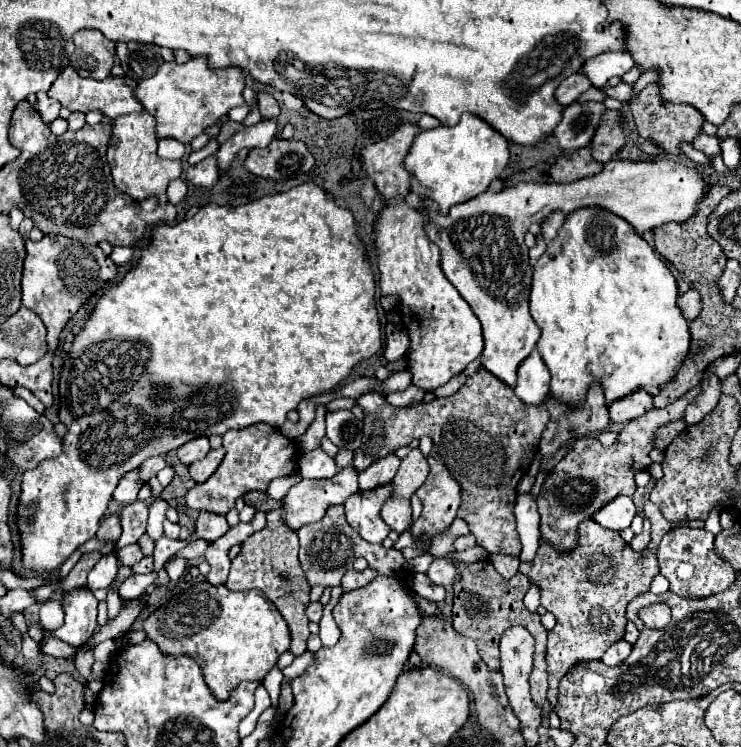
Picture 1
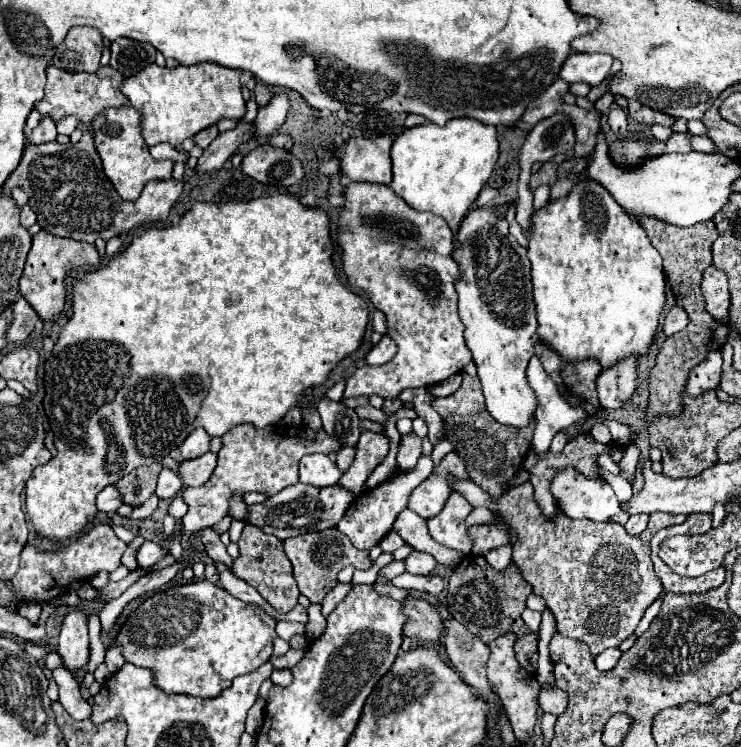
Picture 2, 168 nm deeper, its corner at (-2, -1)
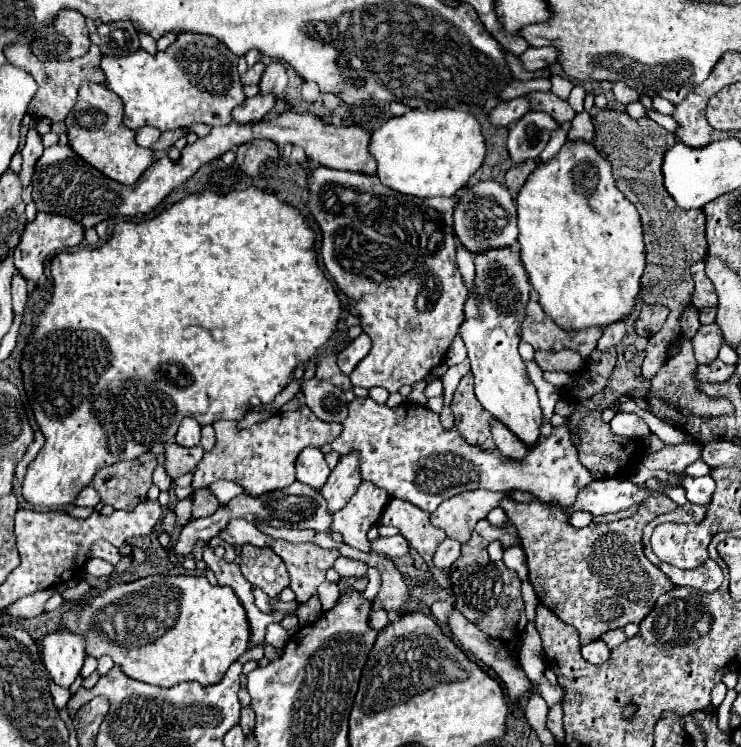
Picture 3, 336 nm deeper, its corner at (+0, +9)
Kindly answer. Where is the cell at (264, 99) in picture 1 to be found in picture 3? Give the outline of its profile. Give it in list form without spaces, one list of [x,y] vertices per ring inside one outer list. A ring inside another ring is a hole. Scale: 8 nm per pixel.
[[[256,64],[254,68],[248,68],[248,72],[246,74],[242,74],[242,84],[244,86],[252,86],[252,84],[258,84],[260,82],[260,78],[262,78],[262,72],[264,72],[264,64]]]

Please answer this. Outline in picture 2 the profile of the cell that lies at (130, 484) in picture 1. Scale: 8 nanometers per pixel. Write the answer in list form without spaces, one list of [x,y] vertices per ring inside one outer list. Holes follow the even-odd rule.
[[[114,486],[104,488],[98,496],[96,496],[96,508],[100,512],[114,512],[118,506],[122,506],[122,502],[118,500],[118,492],[114,492]]]

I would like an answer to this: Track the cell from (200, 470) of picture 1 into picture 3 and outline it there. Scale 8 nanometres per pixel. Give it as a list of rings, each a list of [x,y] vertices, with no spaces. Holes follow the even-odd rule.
[[[168,444],[166,446],[164,468],[166,468],[168,476],[172,480],[176,480],[176,478],[192,472],[198,466],[202,456],[204,456],[204,450],[200,446],[196,446],[196,448],[182,448],[178,444]]]

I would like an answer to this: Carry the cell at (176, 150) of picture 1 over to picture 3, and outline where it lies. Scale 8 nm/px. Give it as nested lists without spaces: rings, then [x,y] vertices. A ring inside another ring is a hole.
[[[144,126],[144,128],[136,130],[136,136],[138,136],[138,144],[140,146],[150,148],[160,138],[160,130],[154,128],[154,126]]]

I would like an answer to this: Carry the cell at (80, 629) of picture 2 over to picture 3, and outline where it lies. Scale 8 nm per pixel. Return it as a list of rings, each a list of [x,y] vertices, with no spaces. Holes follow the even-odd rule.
[[[68,630],[50,632],[42,640],[42,658],[50,678],[68,688],[82,670],[86,658],[84,636]]]

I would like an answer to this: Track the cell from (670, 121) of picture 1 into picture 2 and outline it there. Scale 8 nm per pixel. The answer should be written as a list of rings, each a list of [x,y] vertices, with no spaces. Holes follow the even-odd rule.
[[[628,100],[628,116],[636,122],[642,122],[646,126],[650,124],[662,124],[662,126],[672,126],[674,118],[672,116],[662,116],[662,112],[654,112],[652,108],[646,108],[634,100]]]

